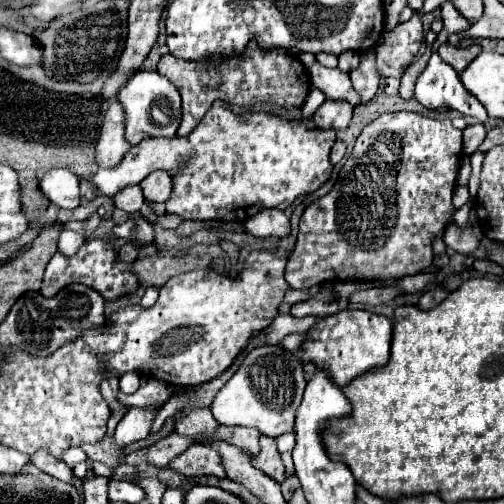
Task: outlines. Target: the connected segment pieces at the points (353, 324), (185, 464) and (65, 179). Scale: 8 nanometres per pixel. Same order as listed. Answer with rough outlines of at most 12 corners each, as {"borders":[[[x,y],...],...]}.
{"borders":[[[366,310],[324,316],[302,362],[340,388],[390,356],[390,320]],[[190,446],[170,466],[186,476],[226,478],[220,452]],[[50,170],[40,190],[60,208],[82,204],[78,178]]]}

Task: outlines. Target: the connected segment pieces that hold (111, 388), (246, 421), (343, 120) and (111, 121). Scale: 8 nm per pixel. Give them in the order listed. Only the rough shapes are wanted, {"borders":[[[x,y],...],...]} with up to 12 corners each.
{"borders":[[[104,376],[100,382],[100,392],[108,402],[110,410],[116,412],[120,402],[118,378]],[[280,346],[248,352],[210,410],[222,426],[278,438],[306,380]],[[326,100],[314,114],[316,128],[346,130],[354,106]],[[112,102],[96,144],[96,164],[114,168],[130,144],[124,110]]]}

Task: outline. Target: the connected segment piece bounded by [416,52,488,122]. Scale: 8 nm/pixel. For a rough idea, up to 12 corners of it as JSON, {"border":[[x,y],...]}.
{"border":[[430,56],[416,80],[426,108],[448,104],[482,122],[484,106],[464,88],[454,68]]}

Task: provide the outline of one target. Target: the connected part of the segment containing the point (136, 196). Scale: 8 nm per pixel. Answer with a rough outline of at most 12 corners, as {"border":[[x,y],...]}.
{"border":[[140,185],[119,191],[113,202],[128,213],[141,209],[145,202]]}

